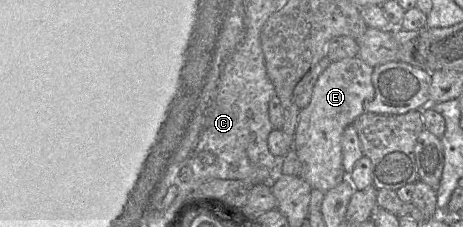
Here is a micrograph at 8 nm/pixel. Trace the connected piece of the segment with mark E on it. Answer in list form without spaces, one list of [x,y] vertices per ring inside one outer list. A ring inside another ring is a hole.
[[[358,56],[331,62],[318,77],[309,104],[300,110],[294,133],[293,149],[301,163],[300,177],[312,189],[318,189],[326,193],[348,178],[343,169],[342,136],[345,128],[353,124],[354,120],[365,111],[365,104],[374,98],[375,90],[371,80],[372,72],[373,68]]]

